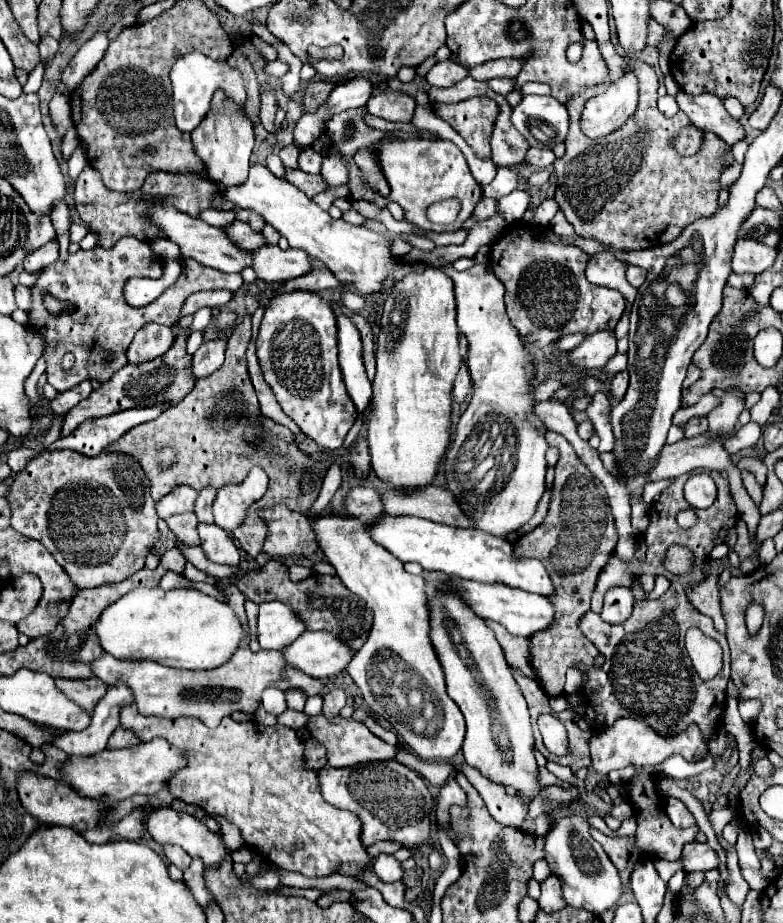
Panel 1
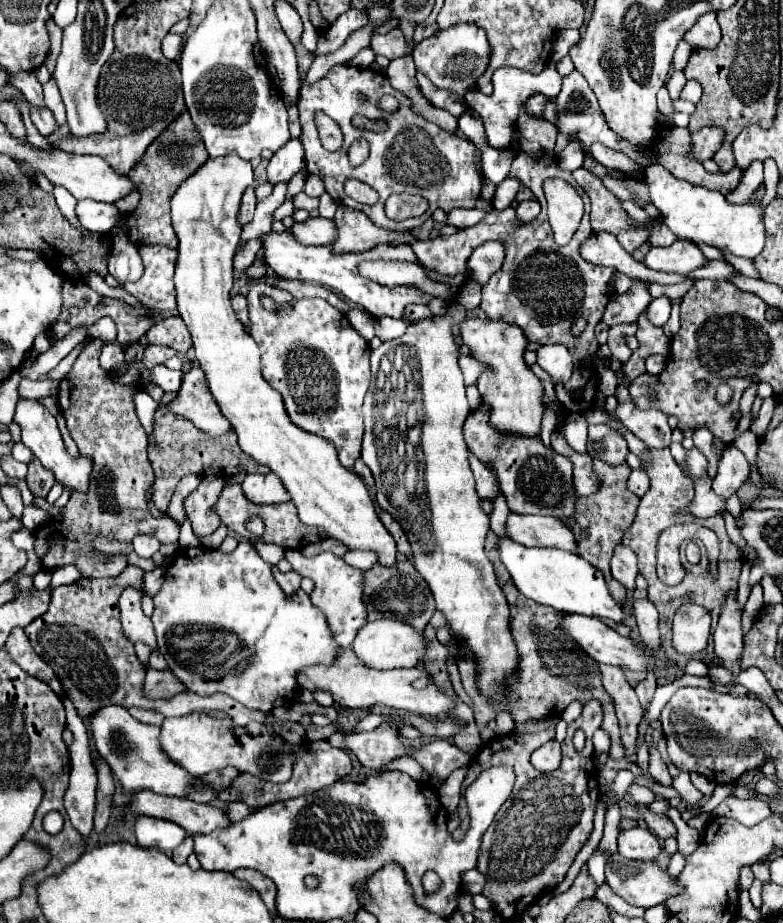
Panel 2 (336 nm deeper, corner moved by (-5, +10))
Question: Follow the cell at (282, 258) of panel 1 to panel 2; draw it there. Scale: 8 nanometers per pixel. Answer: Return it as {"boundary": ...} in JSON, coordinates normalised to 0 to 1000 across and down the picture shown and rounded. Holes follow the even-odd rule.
{"boundary":[[[432,223],[427,234],[427,245],[429,245],[429,258],[421,264],[427,275],[465,273],[483,264],[521,264],[529,258],[524,249],[503,251],[483,247],[473,241],[473,236],[465,230],[444,223]]]}

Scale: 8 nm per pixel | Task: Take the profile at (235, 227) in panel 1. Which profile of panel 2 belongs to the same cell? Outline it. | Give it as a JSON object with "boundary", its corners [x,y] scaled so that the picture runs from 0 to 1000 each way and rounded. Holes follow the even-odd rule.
{"boundary":[[[391,236],[388,241],[378,241],[370,249],[375,260],[391,267],[414,267],[424,262],[424,238],[416,236]]]}

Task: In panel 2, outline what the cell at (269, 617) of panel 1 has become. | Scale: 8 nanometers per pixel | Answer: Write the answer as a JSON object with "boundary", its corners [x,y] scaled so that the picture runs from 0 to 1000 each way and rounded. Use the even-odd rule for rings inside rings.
{"boundary":[[[365,596],[365,607],[373,611],[375,620],[396,626],[404,633],[401,641],[396,644],[398,654],[416,667],[429,698],[447,702],[450,691],[455,689],[455,683],[467,674],[467,659],[462,654],[462,637],[460,637],[462,618],[444,613],[437,605],[429,605],[427,600],[419,600],[419,598],[391,605],[381,596]]]}

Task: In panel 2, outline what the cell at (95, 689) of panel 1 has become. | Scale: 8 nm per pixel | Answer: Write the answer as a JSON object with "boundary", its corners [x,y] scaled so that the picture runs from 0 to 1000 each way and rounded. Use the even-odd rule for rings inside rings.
{"boundary":[[[189,724],[184,745],[181,745],[186,756],[212,756],[212,758],[217,758],[222,752],[227,752],[232,748],[235,748],[235,743],[215,726],[204,728],[204,726]]]}

